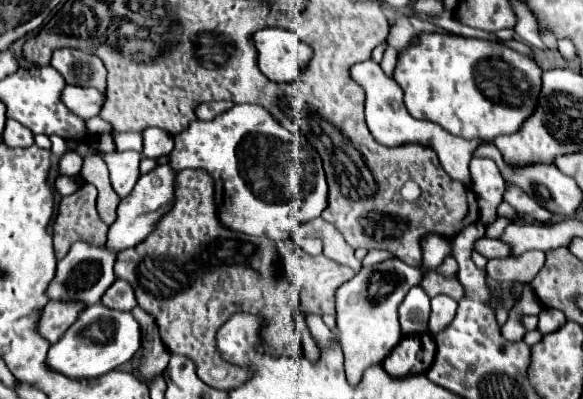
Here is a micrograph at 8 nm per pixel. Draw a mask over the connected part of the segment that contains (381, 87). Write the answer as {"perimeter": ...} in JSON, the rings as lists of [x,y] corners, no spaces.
{"perimeter":[[[372,59],[356,63],[350,67],[350,77],[364,87],[366,91],[366,123],[368,129],[372,133],[372,137],[386,147],[398,147],[404,143],[420,143],[420,145],[428,145],[430,149],[436,151],[444,171],[464,183],[470,185],[472,177],[470,177],[470,169],[468,163],[472,159],[472,151],[478,147],[476,141],[464,141],[458,137],[452,137],[446,129],[440,129],[440,125],[432,125],[432,121],[416,121],[406,109],[404,109],[404,101],[402,101],[402,91],[400,85],[392,83],[392,79],[386,79],[384,71],[380,69],[378,63],[374,63]]]}

